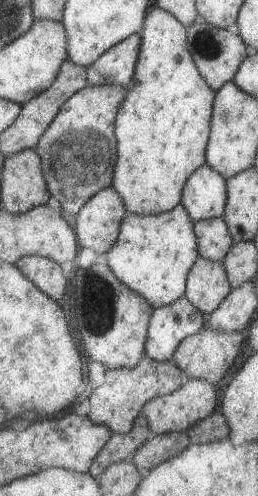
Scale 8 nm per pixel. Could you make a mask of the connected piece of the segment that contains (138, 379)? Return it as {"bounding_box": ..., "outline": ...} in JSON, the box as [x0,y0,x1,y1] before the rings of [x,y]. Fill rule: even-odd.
{"bounding_box":[86,356,188,434],"outline":[[[146,356],[132,368],[107,369],[102,386],[90,387],[86,391],[89,398],[87,417],[94,424],[107,426],[112,433],[126,434],[145,402],[180,388],[188,379],[174,363],[155,361]]]}

